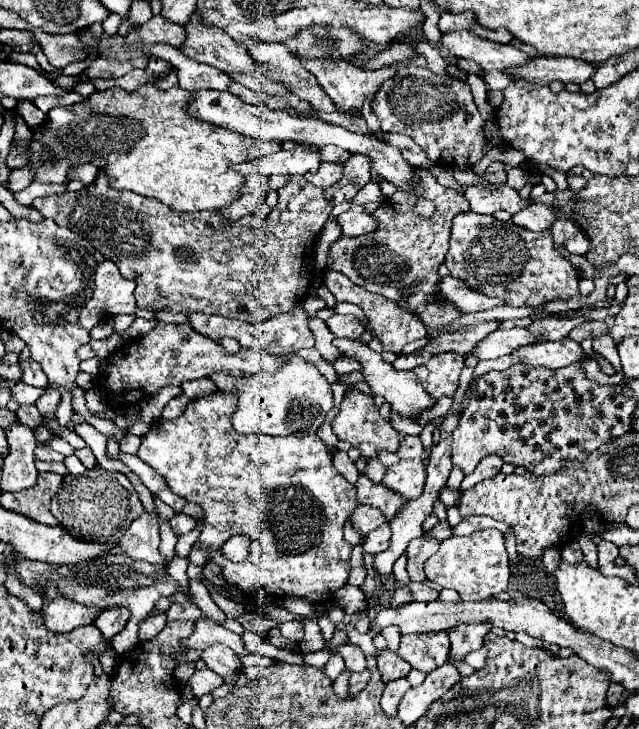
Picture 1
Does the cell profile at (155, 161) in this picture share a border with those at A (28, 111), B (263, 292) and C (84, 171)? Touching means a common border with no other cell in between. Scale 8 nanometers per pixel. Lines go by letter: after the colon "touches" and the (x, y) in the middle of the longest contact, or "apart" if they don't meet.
A: touches (40, 123)
B: touches (153, 198)
C: touches (76, 167)

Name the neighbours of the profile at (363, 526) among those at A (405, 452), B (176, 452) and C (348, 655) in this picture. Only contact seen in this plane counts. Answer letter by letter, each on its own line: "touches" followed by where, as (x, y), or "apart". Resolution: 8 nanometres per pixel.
A: apart
B: touches (351, 512)
C: apart

